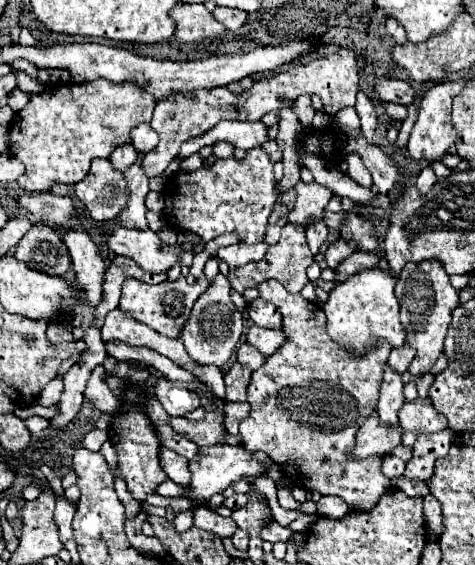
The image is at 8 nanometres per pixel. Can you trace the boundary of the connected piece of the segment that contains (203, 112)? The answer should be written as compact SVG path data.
M296 67L272 75L268 79L260 79L248 89L244 95L234 95L226 87L216 87L216 89L196 89L192 93L176 93L174 97L166 97L164 101L156 103L154 117L152 117L152 129L158 133L160 141L158 147L144 157L144 173L148 177L162 175L164 169L170 165L170 161L178 155L178 149L184 141L198 137L200 133L206 133L212 129L216 123L222 119L234 119L234 121L260 121L262 115L282 109L282 97L296 99L304 95L304 81L296 85Z

